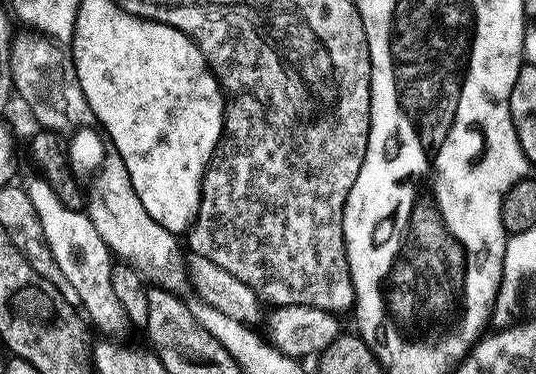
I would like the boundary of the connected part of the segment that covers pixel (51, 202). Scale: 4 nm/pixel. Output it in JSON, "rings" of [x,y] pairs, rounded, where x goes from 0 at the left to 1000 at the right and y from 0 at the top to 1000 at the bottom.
{"rings":[[[65,473],[45,489],[47,511],[63,553],[65,575],[78,607],[80,634],[95,679],[106,695],[116,735],[123,738],[144,778],[151,824],[187,874],[209,872],[228,842],[226,813],[215,797],[213,773],[205,759],[209,733],[209,674],[196,644],[183,628],[181,610],[159,567],[123,553],[90,484]]]}

